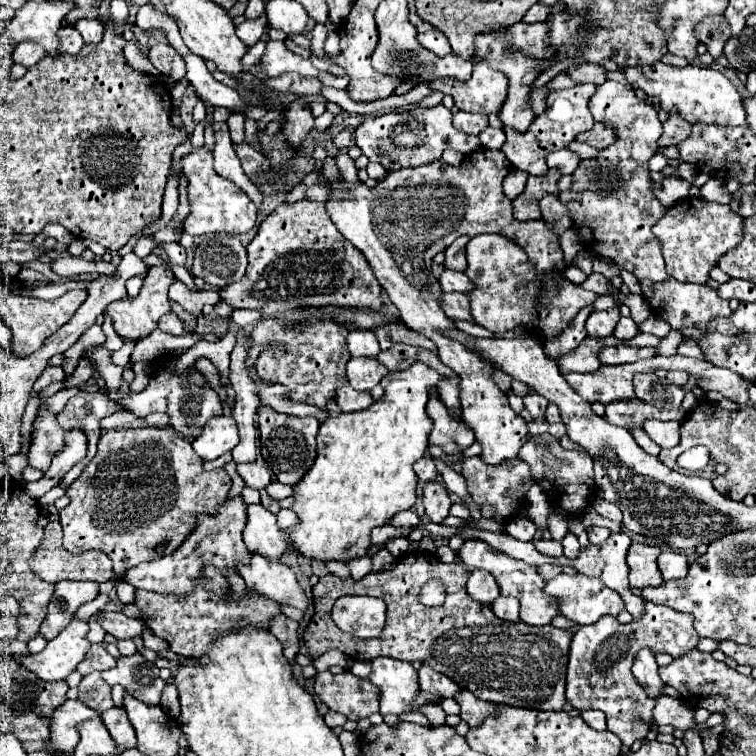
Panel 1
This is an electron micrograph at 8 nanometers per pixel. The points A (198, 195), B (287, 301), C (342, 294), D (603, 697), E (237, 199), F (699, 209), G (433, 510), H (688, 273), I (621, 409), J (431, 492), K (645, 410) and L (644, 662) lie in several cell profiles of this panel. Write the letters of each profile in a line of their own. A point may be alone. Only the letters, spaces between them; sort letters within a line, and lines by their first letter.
A E
B C
D
F H
G J
I K
L

